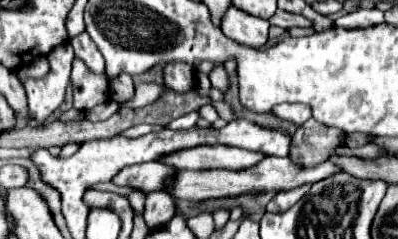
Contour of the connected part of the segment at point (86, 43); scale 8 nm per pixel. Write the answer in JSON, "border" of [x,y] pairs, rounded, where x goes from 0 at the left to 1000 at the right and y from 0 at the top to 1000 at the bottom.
{"border":[[[209,134],[198,151],[183,151],[173,159],[183,209],[188,209],[188,234],[193,243],[209,243],[209,259],[219,259],[219,276],[244,301],[244,310],[259,310],[264,301],[264,251],[254,234],[254,218],[244,209],[244,192],[229,176],[229,159]]]}

